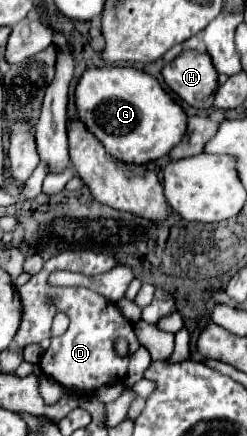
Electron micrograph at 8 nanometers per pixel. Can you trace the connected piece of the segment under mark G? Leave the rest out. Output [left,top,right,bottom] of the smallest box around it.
[74,67,186,163]

